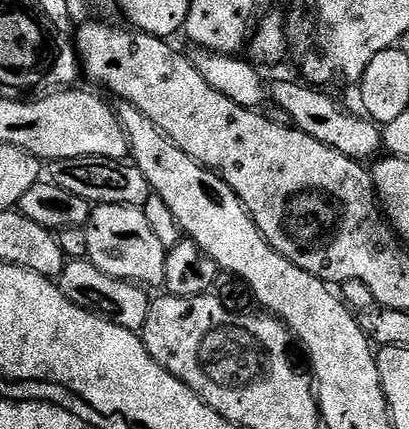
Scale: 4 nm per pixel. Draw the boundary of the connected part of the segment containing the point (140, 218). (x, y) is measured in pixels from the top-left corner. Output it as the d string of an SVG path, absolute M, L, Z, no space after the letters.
M98 205L89 214L89 224L84 226L87 235L88 260L99 271L107 271L115 279L132 281L135 285L164 286L165 255L167 250L147 223L144 208L136 205Z

